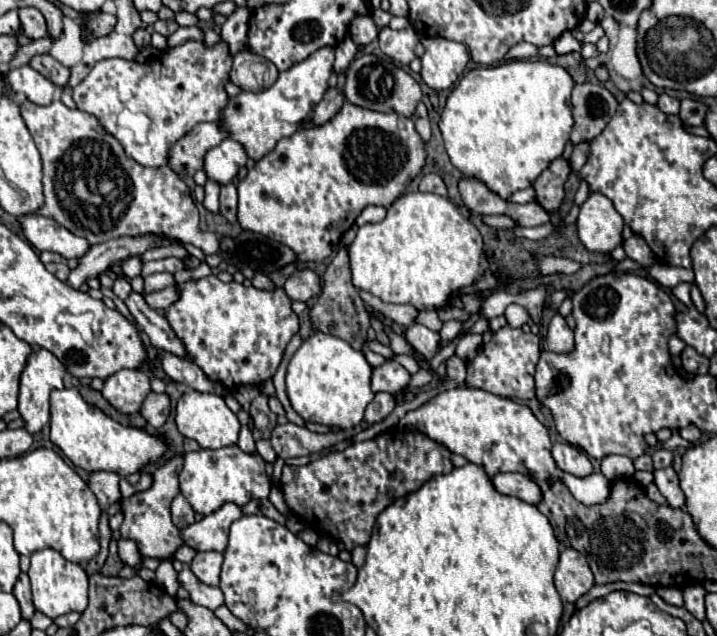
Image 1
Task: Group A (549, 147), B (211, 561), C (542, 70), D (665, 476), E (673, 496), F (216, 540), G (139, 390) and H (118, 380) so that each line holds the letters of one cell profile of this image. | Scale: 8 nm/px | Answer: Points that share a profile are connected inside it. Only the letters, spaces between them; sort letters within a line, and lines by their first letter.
A C
B
D E
F
G H

